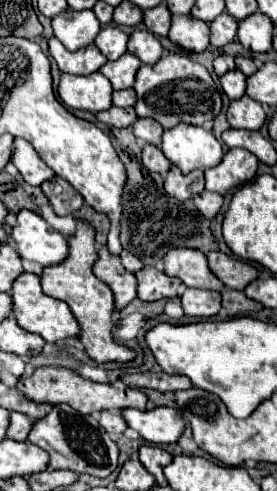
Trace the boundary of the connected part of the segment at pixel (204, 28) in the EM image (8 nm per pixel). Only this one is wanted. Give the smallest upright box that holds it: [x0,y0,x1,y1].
[169,16,209,52]

